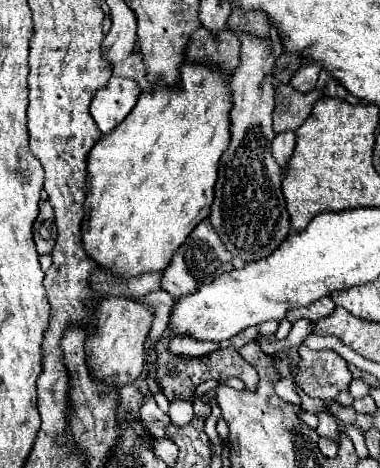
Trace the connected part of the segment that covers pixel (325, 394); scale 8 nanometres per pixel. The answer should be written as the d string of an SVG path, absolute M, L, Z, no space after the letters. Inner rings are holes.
M306 345L298 351L302 361L298 363L294 383L306 395L332 403L340 391L348 389L352 373L348 363L336 351L312 351Z

